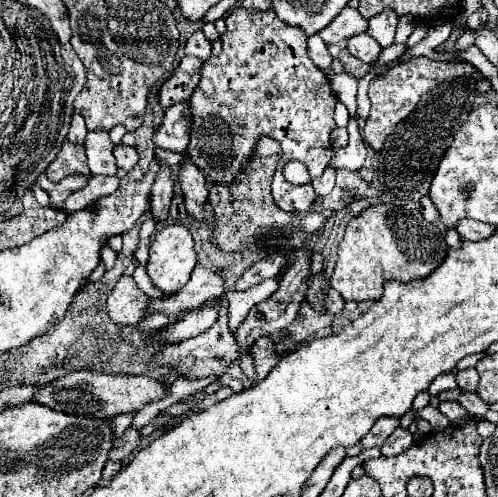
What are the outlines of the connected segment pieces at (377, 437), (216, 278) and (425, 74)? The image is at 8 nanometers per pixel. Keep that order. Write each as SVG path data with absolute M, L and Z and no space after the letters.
M380 417L374 427L370 429L370 433L366 433L366 437L362 437L362 449L370 449L370 447L380 447L392 433L392 429L398 427L398 419L394 417Z
M196 265L192 271L190 281L174 295L170 297L156 297L156 299L148 299L148 307L146 313L166 313L170 317L178 315L180 311L186 309L196 309L200 307L204 301L218 297L224 293L222 289L222 275L220 273L212 273L202 265Z
M414 57L408 63L386 69L384 75L376 75L370 81L370 87L368 87L372 111L370 111L370 117L366 119L366 125L364 125L364 131L362 131L364 141L372 149L380 151L384 139L392 133L392 129L400 121L404 121L416 109L422 95L434 91L444 81L452 81L452 79L458 79L458 77L470 77L472 81L478 83L482 79L482 73L478 69L474 69L474 65L464 63L464 61L448 61L446 63L446 61L434 61L434 59L428 59L428 57Z

